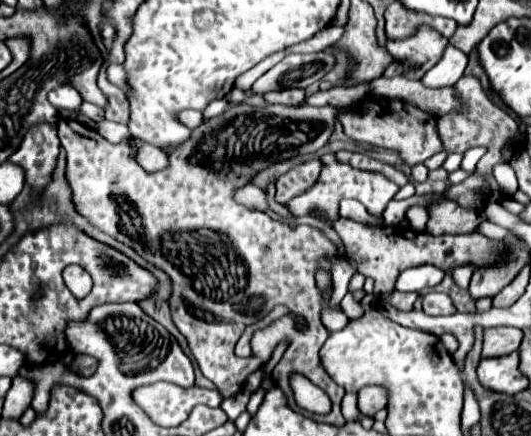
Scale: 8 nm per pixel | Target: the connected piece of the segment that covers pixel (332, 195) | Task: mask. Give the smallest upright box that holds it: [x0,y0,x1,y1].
[286,154,398,222]

